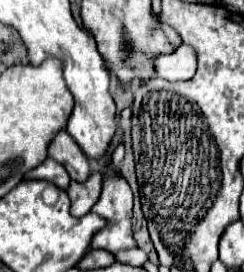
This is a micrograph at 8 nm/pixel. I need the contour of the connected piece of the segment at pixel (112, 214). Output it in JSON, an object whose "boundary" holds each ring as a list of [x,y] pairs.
{"boundary":[[[107,174],[101,198],[91,208],[91,212],[107,220],[107,226],[93,236],[89,250],[101,248],[115,254],[119,250],[135,248],[137,244],[131,232],[131,208],[133,208],[133,194],[127,180],[123,180],[121,176]]]}

